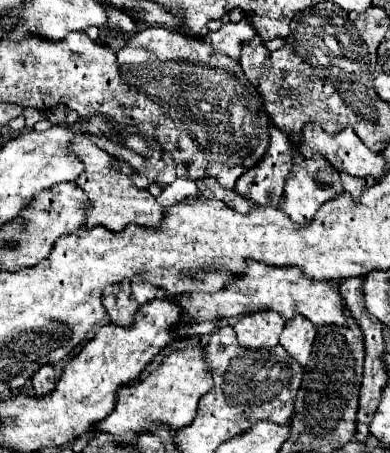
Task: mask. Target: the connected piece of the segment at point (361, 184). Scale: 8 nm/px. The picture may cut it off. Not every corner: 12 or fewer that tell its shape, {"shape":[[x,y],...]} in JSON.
{"shape":[[341,173],[343,189],[359,197],[367,187],[365,179]]}

